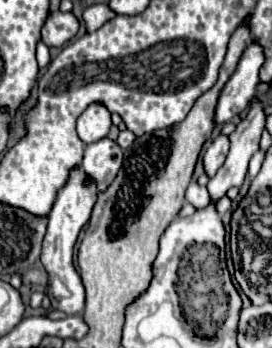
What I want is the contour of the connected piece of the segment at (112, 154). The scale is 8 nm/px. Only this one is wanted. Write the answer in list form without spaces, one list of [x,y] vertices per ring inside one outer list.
[[[98,140],[86,146],[86,154],[80,170],[86,174],[88,182],[96,184],[98,194],[114,182],[118,170],[122,168],[122,148],[114,140]]]

